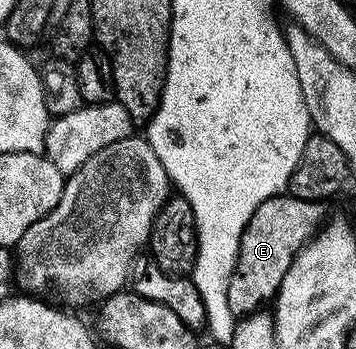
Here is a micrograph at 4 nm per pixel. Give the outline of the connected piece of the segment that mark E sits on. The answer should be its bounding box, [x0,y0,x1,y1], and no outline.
[224,193,323,317]

